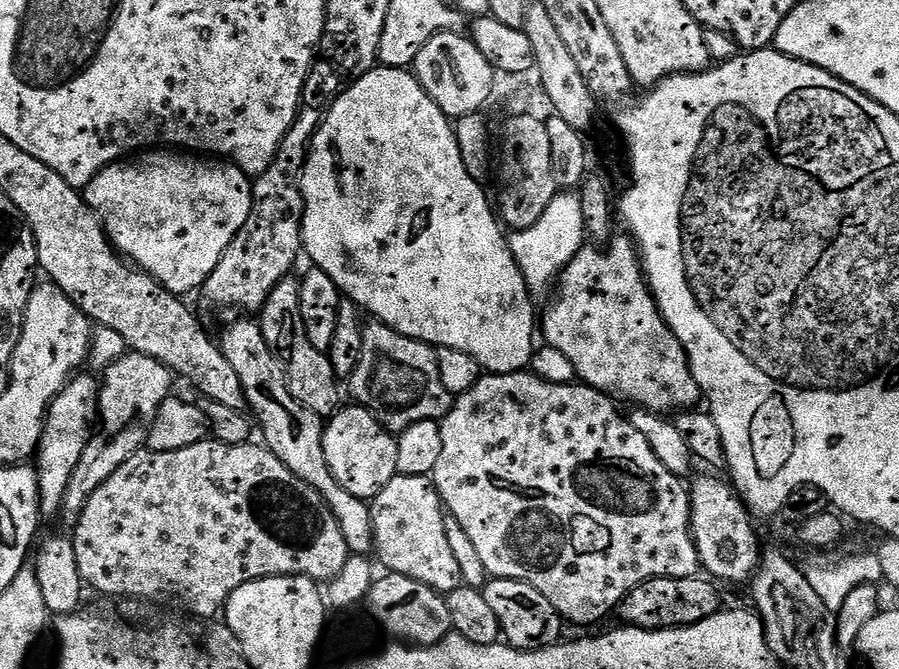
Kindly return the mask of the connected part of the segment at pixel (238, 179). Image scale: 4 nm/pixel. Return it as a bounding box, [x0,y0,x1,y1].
[82,150,253,294]

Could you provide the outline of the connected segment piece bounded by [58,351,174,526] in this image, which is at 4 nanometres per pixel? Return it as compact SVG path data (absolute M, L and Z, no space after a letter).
M129 351L118 358L118 362L104 369L98 427L82 458L78 458L74 474L70 474L70 486L66 486L58 513L59 519L64 519L68 526L75 526L86 502L90 502L90 496L98 490L98 486L102 486L102 482L106 482L106 478L110 478L122 462L126 462L126 458L147 445L154 418L164 399L173 391L172 380L174 373L166 365L141 352Z

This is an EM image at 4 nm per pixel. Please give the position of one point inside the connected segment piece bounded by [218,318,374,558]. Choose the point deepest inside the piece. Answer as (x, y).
(295, 435)

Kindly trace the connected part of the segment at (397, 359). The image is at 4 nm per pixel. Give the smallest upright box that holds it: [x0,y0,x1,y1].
[346,322,453,434]

